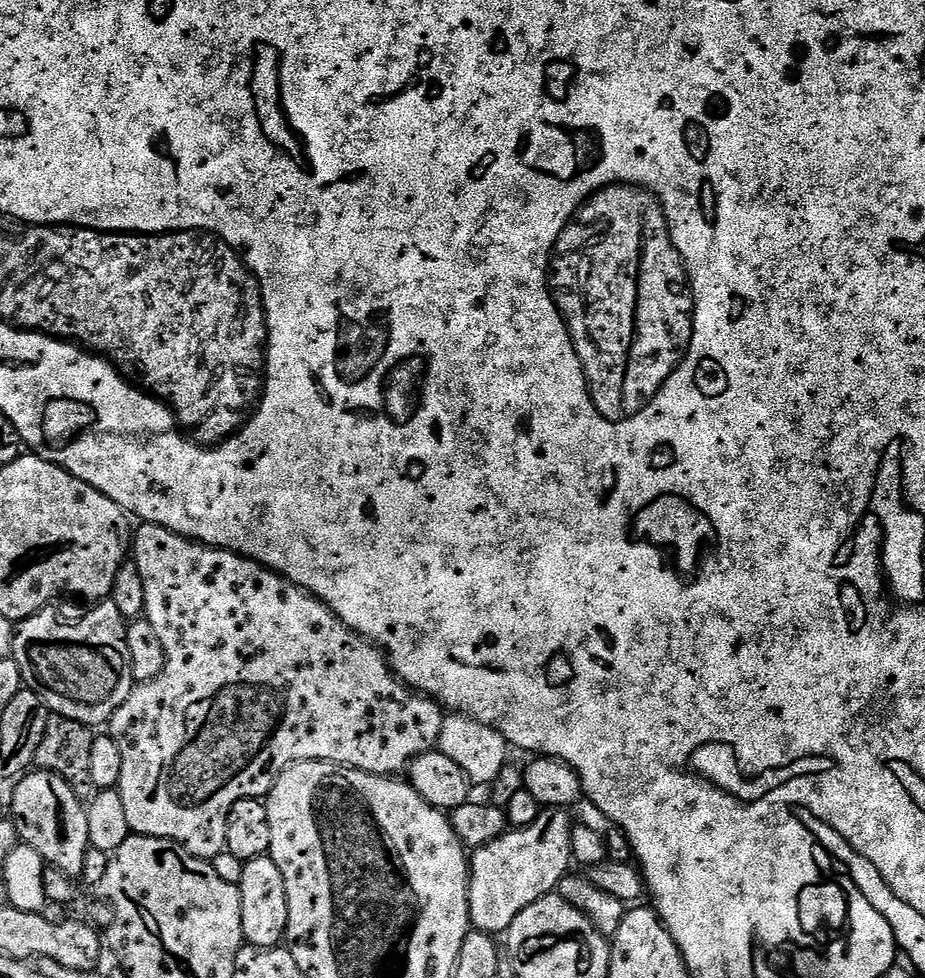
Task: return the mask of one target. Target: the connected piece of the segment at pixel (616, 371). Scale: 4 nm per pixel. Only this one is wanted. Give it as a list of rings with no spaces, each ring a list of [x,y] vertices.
[[[611,184],[610,187],[603,188],[600,192],[592,193],[592,199],[576,211],[572,221],[562,230],[562,234],[552,250],[552,259],[548,266],[548,282],[546,287],[552,293],[552,301],[556,303],[556,308],[564,318],[564,325],[568,327],[568,337],[572,340],[574,350],[582,362],[582,370],[588,383],[590,398],[594,402],[598,414],[602,414],[602,418],[607,420],[625,419],[624,407],[622,406],[622,386],[626,382],[628,356],[632,352],[632,339],[636,336],[636,283],[640,277],[640,247],[642,246],[642,230],[644,229],[642,214],[644,213],[644,205],[646,203],[646,196],[644,197],[643,195],[645,196],[645,193],[639,187],[631,184]]]

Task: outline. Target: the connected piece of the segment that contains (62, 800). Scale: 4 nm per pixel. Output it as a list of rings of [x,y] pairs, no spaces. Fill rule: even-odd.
[[[40,769],[29,771],[14,787],[10,818],[17,837],[33,846],[49,867],[60,869],[73,878],[81,877],[85,854],[90,847],[87,809],[81,797],[74,794],[73,788],[60,775]]]

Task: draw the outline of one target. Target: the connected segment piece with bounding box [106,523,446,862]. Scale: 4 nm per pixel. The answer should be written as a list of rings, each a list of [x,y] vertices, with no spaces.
[[[141,523],[139,527],[137,532],[135,529],[130,552],[138,566],[138,574],[142,574],[142,586],[146,589],[144,616],[162,641],[166,662],[162,674],[133,687],[126,702],[118,706],[106,725],[107,735],[112,736],[114,742],[118,742],[118,750],[122,750],[122,778],[118,791],[126,810],[126,822],[130,822],[135,835],[172,840],[176,844],[183,844],[190,854],[211,862],[226,849],[226,822],[234,802],[267,797],[274,782],[290,765],[303,760],[330,760],[345,768],[357,768],[375,776],[395,777],[407,769],[411,760],[424,752],[433,751],[439,745],[445,709],[432,697],[415,692],[403,684],[389,668],[388,658],[383,651],[344,624],[317,596],[312,596],[305,588],[299,588],[279,572],[271,572],[266,566],[237,552],[198,544],[157,524]]]

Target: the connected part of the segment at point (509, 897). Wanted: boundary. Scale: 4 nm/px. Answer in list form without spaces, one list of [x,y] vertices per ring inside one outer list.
[[[544,808],[536,821],[524,827],[513,827],[511,830],[492,840],[486,846],[475,849],[470,856],[468,870],[468,901],[470,902],[470,924],[477,932],[489,934],[507,933],[509,926],[538,898],[551,896],[560,887],[561,880],[569,875],[568,864],[573,863],[570,834],[574,820],[562,808]]]

